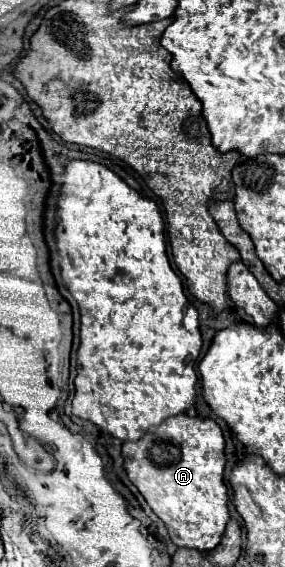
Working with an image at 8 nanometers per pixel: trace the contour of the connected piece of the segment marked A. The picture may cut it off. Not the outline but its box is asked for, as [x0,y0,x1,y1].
[123,414,229,550]

